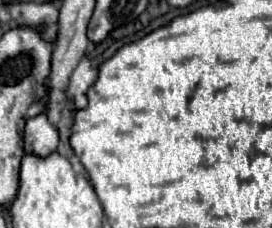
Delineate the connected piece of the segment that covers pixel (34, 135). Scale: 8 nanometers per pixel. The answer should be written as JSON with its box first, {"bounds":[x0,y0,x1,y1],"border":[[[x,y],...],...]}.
{"bounds":[23,112,59,158],"border":[[[43,112],[25,124],[23,140],[25,140],[25,146],[23,146],[25,154],[35,154],[35,156],[43,158],[57,150],[59,134],[57,134],[55,126],[47,120],[47,114]]]}

